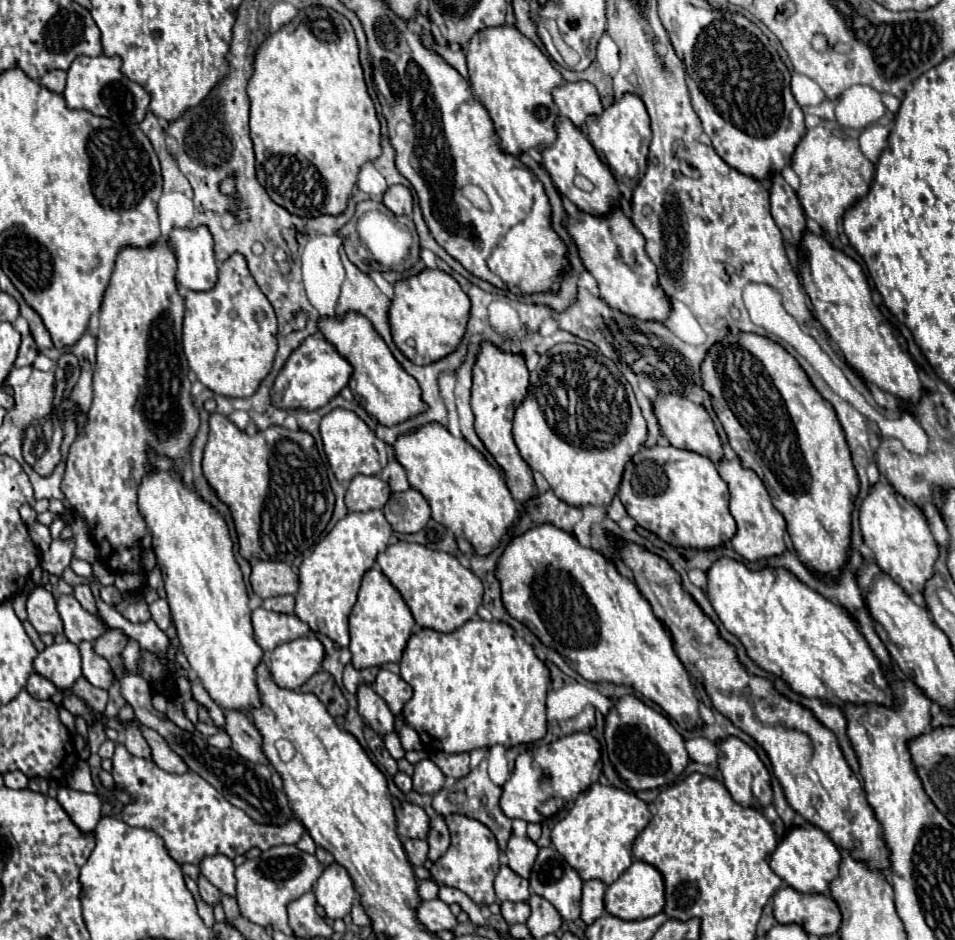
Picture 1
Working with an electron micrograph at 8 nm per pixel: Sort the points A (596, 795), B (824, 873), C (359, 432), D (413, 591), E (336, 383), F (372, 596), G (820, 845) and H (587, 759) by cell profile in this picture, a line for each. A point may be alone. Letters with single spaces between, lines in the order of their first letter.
A
B G
C
D
E
F
H

